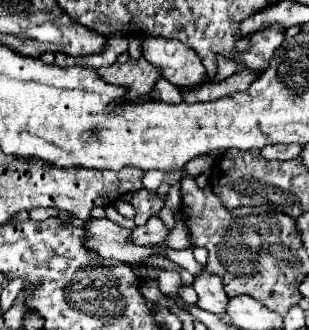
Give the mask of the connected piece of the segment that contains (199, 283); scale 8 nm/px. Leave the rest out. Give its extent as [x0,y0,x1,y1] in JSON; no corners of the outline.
[194,271,228,313]

